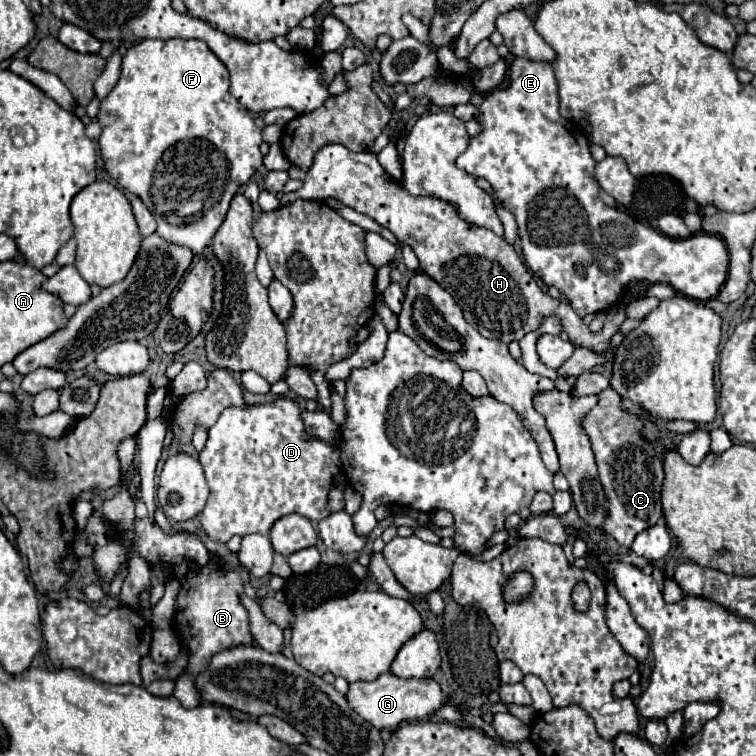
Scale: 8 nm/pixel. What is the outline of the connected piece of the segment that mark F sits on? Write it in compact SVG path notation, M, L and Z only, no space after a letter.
M145 38L137 44L133 44L127 50L127 54L123 56L123 72L121 72L121 78L119 78L117 86L109 92L109 96L105 100L101 100L101 110L99 110L97 118L99 118L99 124L103 128L103 132L99 136L99 148L101 148L101 158L105 162L105 170L111 174L113 180L117 180L117 184L123 190L129 190L143 200L143 204L149 208L149 212L157 220L157 224L159 224L157 234L163 240L169 240L171 244L177 244L177 246L185 246L193 254L201 254L209 246L213 234L217 232L217 228L223 224L223 220L227 216L231 198L235 196L239 186L247 184L251 180L251 176L255 174L255 170L263 164L263 154L259 150L259 146L263 142L261 130L255 126L249 110L243 108L229 94L229 72L227 72L225 64L209 50L209 46L203 40L183 40L183 38L155 40L155 38Z

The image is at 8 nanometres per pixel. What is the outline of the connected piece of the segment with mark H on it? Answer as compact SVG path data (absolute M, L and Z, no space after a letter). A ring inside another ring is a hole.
M341 144L321 148L315 154L315 164L305 176L303 188L295 192L295 198L317 202L337 198L373 218L379 226L391 230L401 244L413 248L421 262L421 270L455 298L465 320L485 338L497 338L509 344L521 340L527 332L537 330L547 316L557 316L563 330L569 334L571 344L605 352L613 332L627 318L623 308L611 308L605 314L603 330L593 334L567 302L555 300L539 288L533 274L527 272L523 260L507 240L495 236L489 228L465 224L455 208L443 200L411 196L403 184L393 184L393 180L385 176L385 168L377 164L377 156L371 152L351 152Z

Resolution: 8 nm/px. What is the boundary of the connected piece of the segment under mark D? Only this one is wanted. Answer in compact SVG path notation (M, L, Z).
M277 398L273 402L265 402L265 404L249 404L245 408L225 408L225 412L219 416L219 420L215 422L215 426L209 428L209 438L205 442L205 448L199 452L199 462L203 464L205 468L205 476L207 476L207 482L209 482L209 500L201 512L201 526L205 530L205 534L211 538L211 540L217 540L217 542L229 542L231 536L239 534L239 536L247 536L247 534L269 534L271 526L287 516L287 514L301 514L309 520L323 520L325 516L329 516L327 512L327 496L329 496L329 490L333 486L333 476L335 472L339 472L341 468L341 460L339 460L339 450L333 446L333 444L325 444L325 440L321 438L313 438L305 432L305 424L301 420L301 408L297 404L297 400L291 400L291 398Z

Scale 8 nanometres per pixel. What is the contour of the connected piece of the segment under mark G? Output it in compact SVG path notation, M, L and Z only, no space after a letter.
M387 672L371 682L367 680L351 682L347 700L349 700L349 706L359 716L369 720L375 728L383 730L383 728L397 728L403 720L423 720L431 716L439 706L447 704L447 694L441 690L441 686L435 680L429 680L429 678L403 680Z

